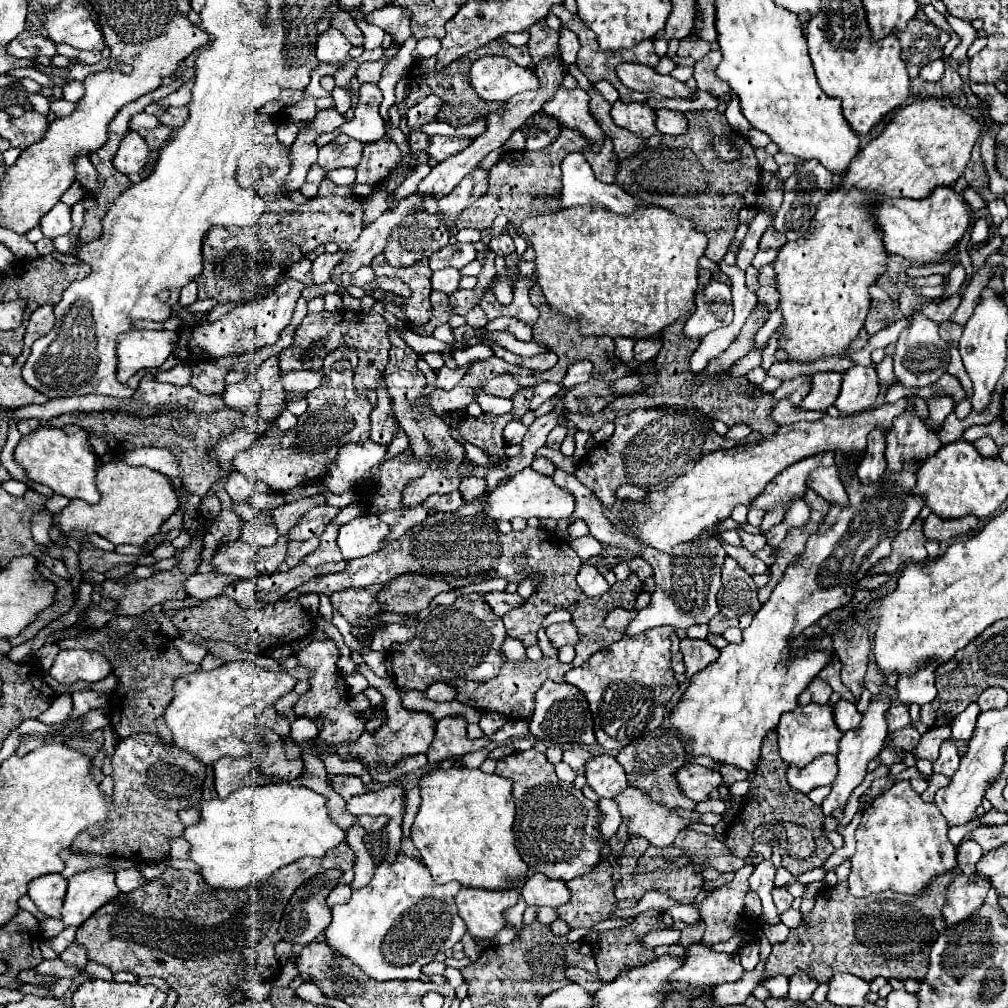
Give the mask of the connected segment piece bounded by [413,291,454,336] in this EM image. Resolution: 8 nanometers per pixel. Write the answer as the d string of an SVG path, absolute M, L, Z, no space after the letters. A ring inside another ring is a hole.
M432 291L432 309L434 309L434 317L420 329L413 329L415 333L430 336L437 326L447 323L450 315L454 315L452 303L450 303L448 295L444 295L442 291Z

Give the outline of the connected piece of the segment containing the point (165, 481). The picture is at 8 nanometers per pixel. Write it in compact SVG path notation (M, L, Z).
M124 461L100 465L98 491L102 493L102 501L96 505L86 501L70 501L68 507L64 507L64 513L58 515L58 525L64 535L72 529L80 529L98 533L114 545L144 545L178 509L178 499L170 477L148 467L132 467Z

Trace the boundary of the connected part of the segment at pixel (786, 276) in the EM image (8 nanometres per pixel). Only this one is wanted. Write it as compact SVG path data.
M930 97L924 101L910 103L902 107L894 119L886 125L884 133L872 139L850 163L848 173L840 181L834 195L820 201L814 221L806 237L798 241L788 241L780 247L776 261L772 263L778 283L778 309L782 313L782 331L778 333L778 349L788 355L794 363L814 363L824 357L844 357L850 341L858 335L864 325L864 317L870 307L868 287L884 273L886 249L882 237L872 221L870 205L884 197L914 197L922 199L934 191L938 185L952 185L962 177L970 151L982 133L982 125L968 115L962 107L954 105L950 99Z

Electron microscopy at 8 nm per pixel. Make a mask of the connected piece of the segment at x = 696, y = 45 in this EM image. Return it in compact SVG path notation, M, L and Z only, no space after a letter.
M688 35L679 41L677 55L679 57L690 56L694 61L698 61L698 59L702 59L708 51L710 51L710 43L706 43L704 39Z

